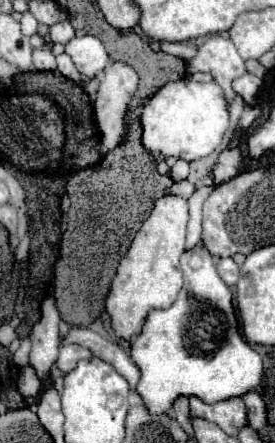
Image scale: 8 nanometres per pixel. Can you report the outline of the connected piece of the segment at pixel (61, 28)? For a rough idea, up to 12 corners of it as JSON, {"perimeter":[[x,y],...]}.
{"perimeter":[[70,21],[50,27],[50,41],[66,45],[74,37]]}

